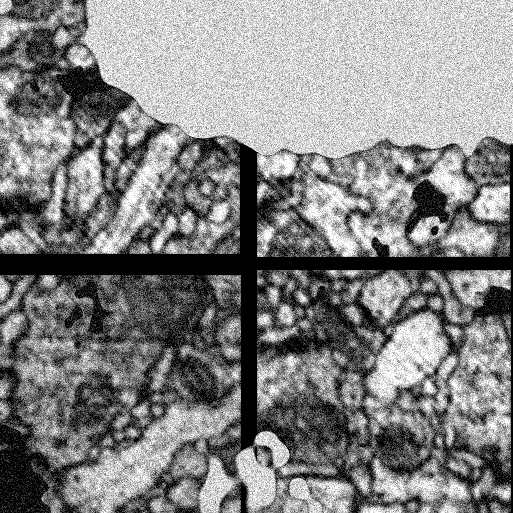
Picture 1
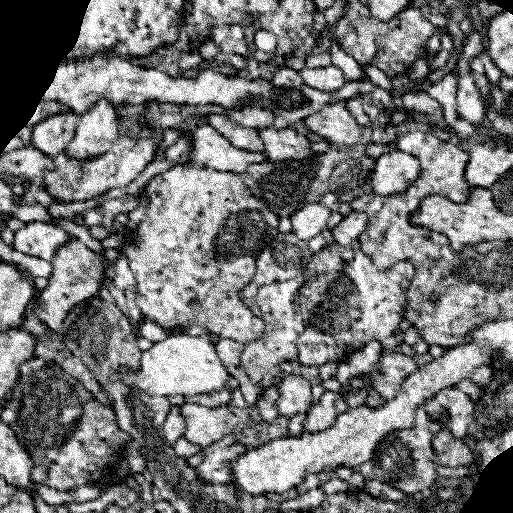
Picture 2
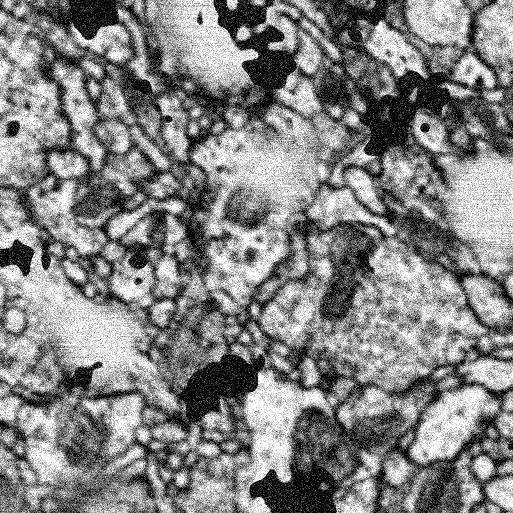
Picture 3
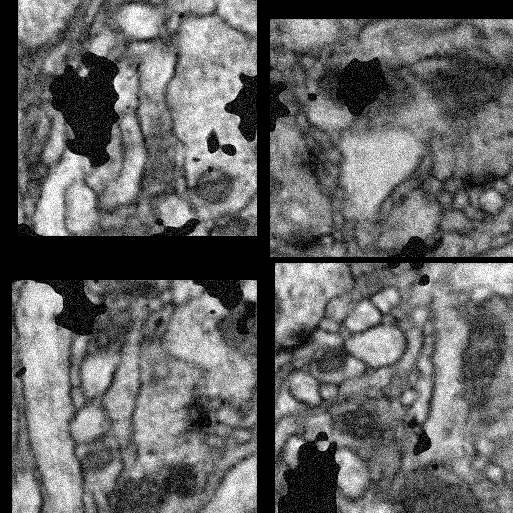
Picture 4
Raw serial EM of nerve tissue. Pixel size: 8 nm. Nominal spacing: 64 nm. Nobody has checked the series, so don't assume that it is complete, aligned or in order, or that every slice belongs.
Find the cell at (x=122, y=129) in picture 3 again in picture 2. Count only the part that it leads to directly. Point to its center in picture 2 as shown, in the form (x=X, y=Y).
(x=451, y=409)

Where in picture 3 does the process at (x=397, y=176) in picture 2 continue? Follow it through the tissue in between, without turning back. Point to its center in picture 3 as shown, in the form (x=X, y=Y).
(x=309, y=57)

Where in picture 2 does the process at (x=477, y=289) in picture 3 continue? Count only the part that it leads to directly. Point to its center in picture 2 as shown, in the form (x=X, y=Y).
(x=210, y=149)

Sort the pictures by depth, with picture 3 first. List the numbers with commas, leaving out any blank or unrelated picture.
3, 4, 1, 2

